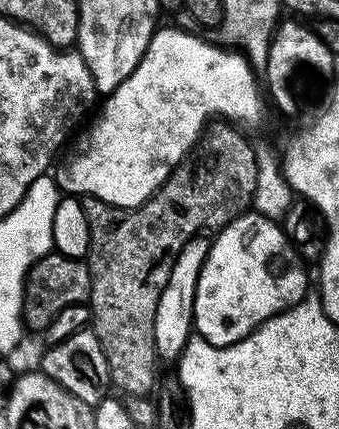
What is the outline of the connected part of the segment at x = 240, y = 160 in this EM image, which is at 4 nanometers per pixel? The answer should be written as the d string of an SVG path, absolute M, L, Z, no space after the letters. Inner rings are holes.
M231 123L212 124L210 128L208 128L206 132L204 132L197 148L194 150L193 156L190 159L184 160L182 165L176 167L174 171L167 177L166 183L163 184L163 186L161 186L161 188L159 188L159 190L157 190L155 194L153 194L152 197L150 197L150 199L148 199L145 203L138 205L136 209L118 209L117 207L113 207L109 203L105 203L104 201L97 199L96 197L82 198L83 210L85 211L85 219L89 219L89 247L91 248L85 258L87 263L87 270L91 273L91 295L89 298L89 304L91 307L90 328L95 330L97 339L101 343L101 351L105 351L105 363L109 363L109 371L111 372L111 384L116 390L119 388L119 391L122 391L123 393L132 393L133 395L141 395L142 397L148 396L148 394L152 392L150 389L155 385L155 361L157 362L157 354L155 352L155 320L157 319L157 299L161 299L161 291L165 291L165 283L169 283L169 271L173 271L173 263L177 259L177 255L181 251L181 247L185 247L185 243L189 243L189 239L193 239L194 237L206 234L208 232L206 229L211 229L210 231L218 231L224 229L230 221L237 219L241 216L241 214L248 212L248 210L252 208L255 199L255 192L257 191L257 175L259 174L259 153L257 152L257 149L254 149L254 147L251 146L250 143L247 142L246 139L243 138L242 135L239 134L235 129L238 128L236 128L236 126Z

